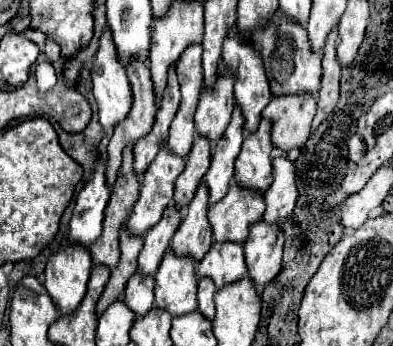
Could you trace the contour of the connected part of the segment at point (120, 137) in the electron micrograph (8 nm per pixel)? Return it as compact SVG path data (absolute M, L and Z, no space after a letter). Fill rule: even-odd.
M133 61L127 67L127 75L131 79L131 89L133 89L133 109L125 121L115 127L115 133L109 141L107 147L107 187L111 189L117 171L121 167L121 153L125 145L137 143L143 135L149 135L153 123L155 123L155 113L157 113L157 99L153 95L153 83L151 83L151 73L145 63Z

